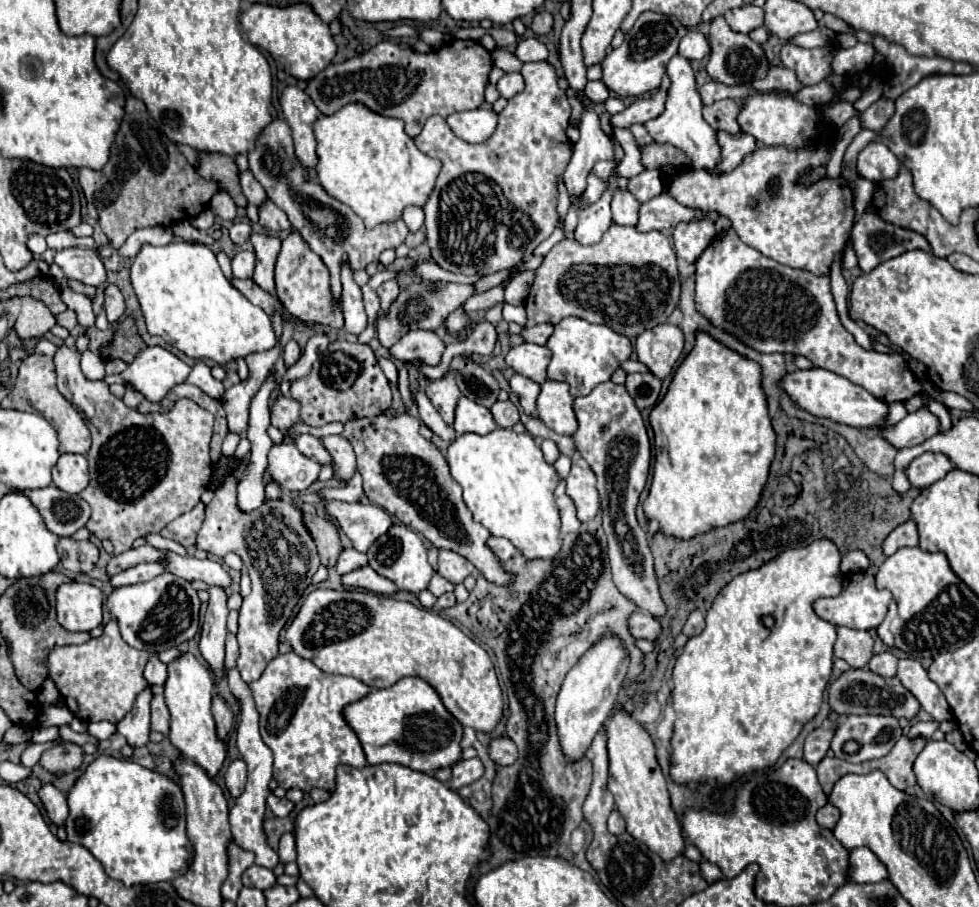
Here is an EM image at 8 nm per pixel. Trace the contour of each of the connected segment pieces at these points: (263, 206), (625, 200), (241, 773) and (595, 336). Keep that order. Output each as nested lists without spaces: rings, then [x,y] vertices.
[[[265,200],[259,204],[259,224],[271,232],[291,228],[287,214],[283,210],[279,210],[279,206],[275,206],[275,202],[271,202],[271,200]]]
[[[617,188],[613,192],[611,200],[611,212],[613,212],[613,222],[623,224],[623,226],[635,226],[637,224],[637,212],[639,212],[639,202],[627,192]]]
[[[233,760],[225,772],[225,786],[235,800],[239,794],[243,794],[243,786],[247,780],[247,766],[243,760]]]
[[[565,318],[555,324],[553,334],[545,346],[553,352],[551,364],[547,368],[547,378],[567,382],[573,398],[587,396],[597,384],[607,382],[619,368],[619,364],[631,356],[631,342],[627,336],[621,336],[607,326],[591,324],[581,318]]]

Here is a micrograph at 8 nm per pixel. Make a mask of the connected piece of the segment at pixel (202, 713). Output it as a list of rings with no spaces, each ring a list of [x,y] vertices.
[[[183,652],[179,658],[169,662],[167,672],[169,674],[165,680],[163,696],[165,696],[165,704],[171,712],[169,740],[185,758],[199,764],[209,776],[215,776],[225,760],[225,744],[217,738],[215,722],[211,716],[211,698],[215,692],[211,672],[191,652]]]

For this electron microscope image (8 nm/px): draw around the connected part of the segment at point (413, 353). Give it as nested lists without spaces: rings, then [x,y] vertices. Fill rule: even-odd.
[[[411,330],[395,346],[389,348],[391,358],[395,360],[423,360],[429,366],[437,366],[441,362],[443,350],[445,344],[439,340],[439,336],[427,330]]]

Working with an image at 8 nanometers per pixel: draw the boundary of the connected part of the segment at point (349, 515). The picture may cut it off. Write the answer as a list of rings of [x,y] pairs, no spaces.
[[[329,500],[325,502],[323,512],[329,520],[337,520],[339,528],[359,552],[367,552],[369,546],[391,528],[389,512],[375,504]]]

